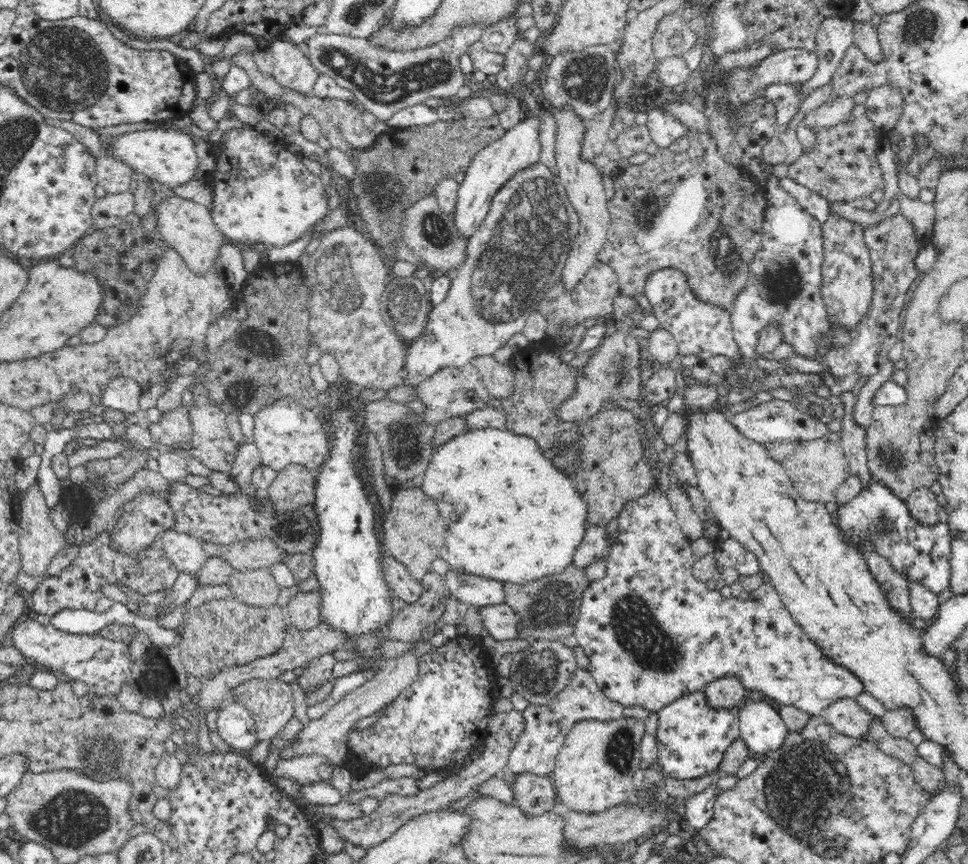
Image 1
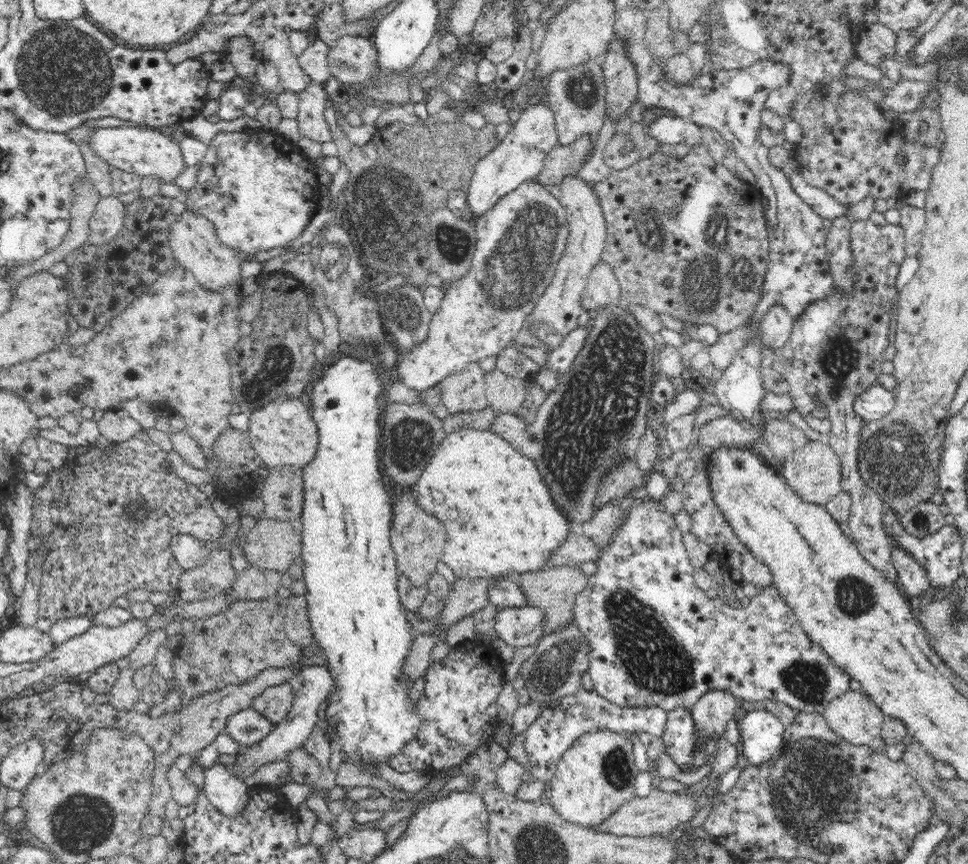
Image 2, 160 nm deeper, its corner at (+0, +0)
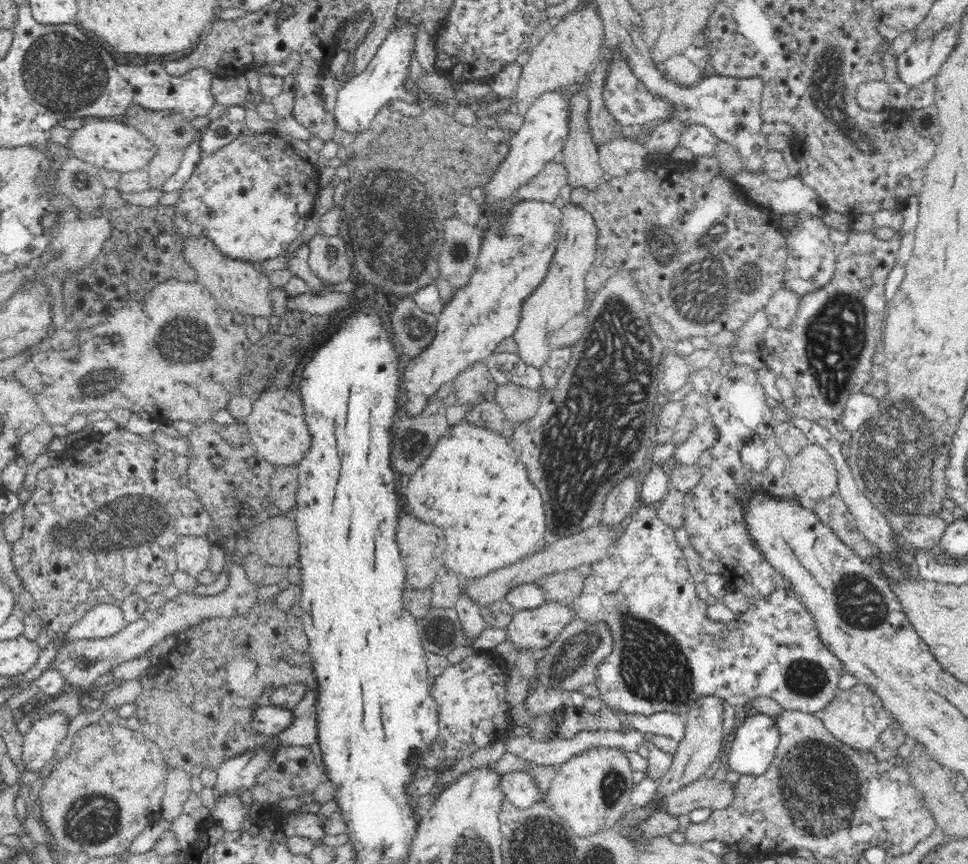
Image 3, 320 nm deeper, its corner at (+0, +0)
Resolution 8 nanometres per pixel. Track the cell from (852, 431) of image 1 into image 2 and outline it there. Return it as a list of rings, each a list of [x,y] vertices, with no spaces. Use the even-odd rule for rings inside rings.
[[[859,220],[851,224],[850,251],[853,255],[851,274],[855,276],[854,292],[843,292],[835,286],[833,291],[820,300],[814,300],[804,308],[802,314],[794,319],[793,331],[784,346],[776,350],[782,362],[782,374],[790,382],[790,394],[794,410],[803,418],[817,409],[824,409],[831,422],[830,432],[826,435],[830,446],[838,455],[841,470],[841,492],[848,493],[851,500],[851,511],[847,522],[853,543],[865,556],[865,559],[888,580],[898,585],[896,569],[890,561],[888,534],[883,528],[883,510],[886,504],[872,490],[858,473],[858,446],[863,432],[862,419],[854,413],[853,406],[858,398],[880,376],[879,367],[883,363],[883,353],[890,343],[892,320],[895,316],[895,299],[897,298],[896,282],[901,263],[907,257],[904,252],[905,233],[901,225],[887,224],[883,227],[874,225],[870,220]]]

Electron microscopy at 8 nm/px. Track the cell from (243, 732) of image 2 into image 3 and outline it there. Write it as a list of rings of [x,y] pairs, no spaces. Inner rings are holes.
[[[260,706],[254,713],[253,721],[251,722],[257,734],[265,734],[268,736],[277,736],[282,734],[285,728],[288,728],[295,720],[293,710],[274,706]]]

